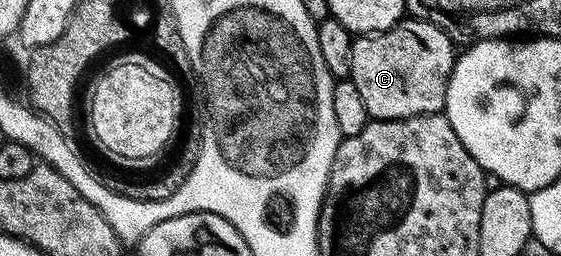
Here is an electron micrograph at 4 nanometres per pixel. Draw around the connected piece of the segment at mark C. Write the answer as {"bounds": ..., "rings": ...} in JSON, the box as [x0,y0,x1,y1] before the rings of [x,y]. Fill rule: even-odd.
{"bounds":[351,18,459,121],"rings":[[[406,18],[389,32],[374,34],[371,36],[363,36],[353,41],[353,61],[351,62],[351,79],[355,86],[359,86],[359,95],[363,97],[363,102],[367,105],[370,117],[374,121],[379,120],[410,120],[416,116],[436,116],[444,113],[445,103],[447,102],[447,90],[451,82],[451,74],[454,66],[457,65],[457,57],[459,48],[456,48],[454,37],[443,31],[439,26],[435,26],[426,20],[415,20]]]}

